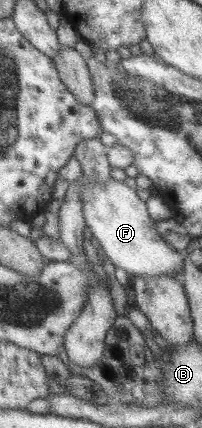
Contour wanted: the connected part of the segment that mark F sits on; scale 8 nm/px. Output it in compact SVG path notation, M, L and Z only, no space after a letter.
M82 175L80 200L85 226L90 228L92 237L100 244L103 254L115 268L122 268L134 277L156 277L182 272L182 252L176 252L158 236L145 202L124 181L110 178L106 183L96 183Z

